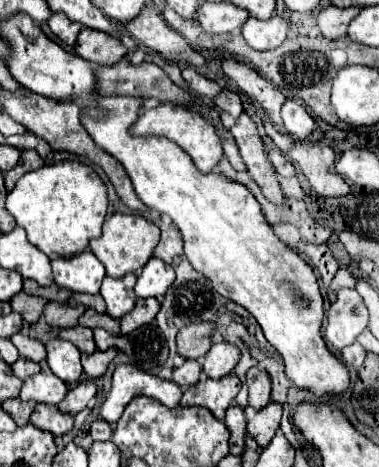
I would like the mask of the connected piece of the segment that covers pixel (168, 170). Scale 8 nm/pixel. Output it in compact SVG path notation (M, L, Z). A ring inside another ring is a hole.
M107 96L103 98L103 104L111 108L111 116L107 120L87 120L87 116L81 116L87 132L95 140L99 148L109 152L113 158L117 158L123 168L127 170L127 176L133 182L133 188L141 202L147 208L153 208L173 220L173 224L181 230L183 242L185 242L185 256L191 262L191 266L205 274L213 288L233 300L235 304L243 306L263 328L263 334L269 344L273 344L279 354L285 360L285 372L289 380L299 386L311 390L317 398L325 394L339 394L349 386L349 372L347 368L327 350L323 338L321 338L321 322L323 322L323 296L317 286L317 278L311 270L311 266L289 246L285 246L271 230L271 226L265 222L263 212L255 196L239 182L233 182L221 174L201 174L189 154L185 154L175 142L167 138L157 136L143 136L133 138L127 128L137 120L141 98L133 96Z

